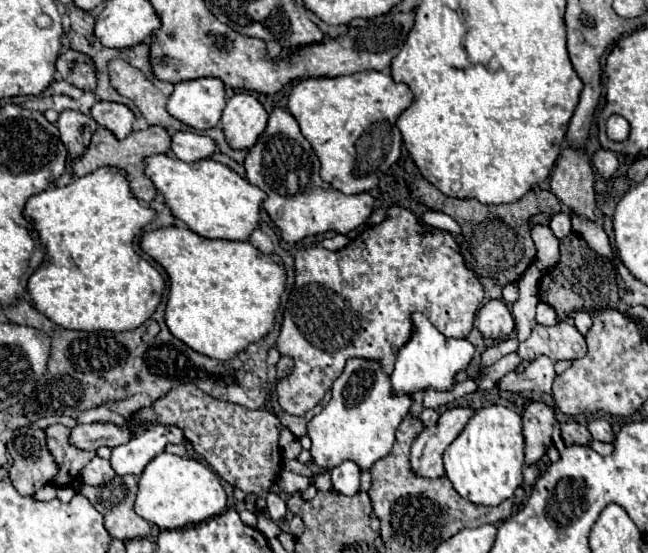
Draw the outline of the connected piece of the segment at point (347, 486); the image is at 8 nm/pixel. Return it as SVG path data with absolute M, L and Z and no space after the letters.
M344 461L342 465L330 469L332 487L342 495L354 495L360 487L360 469L354 461Z

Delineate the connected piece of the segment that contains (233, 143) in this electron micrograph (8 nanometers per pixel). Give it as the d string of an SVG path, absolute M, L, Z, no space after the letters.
M236 93L222 111L222 131L228 145L236 151L244 151L256 145L264 133L268 113L250 93Z

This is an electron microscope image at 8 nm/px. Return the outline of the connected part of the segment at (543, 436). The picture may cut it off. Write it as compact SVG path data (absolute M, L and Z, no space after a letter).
M530 401L522 413L524 441L526 441L526 463L538 463L552 443L554 409L542 401Z

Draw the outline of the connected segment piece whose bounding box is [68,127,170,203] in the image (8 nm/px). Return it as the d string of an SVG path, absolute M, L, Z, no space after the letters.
M148 127L144 131L136 131L130 133L126 139L118 141L114 139L114 135L106 129L98 129L90 141L90 147L86 149L86 155L78 157L76 161L70 161L70 173L74 173L76 177L82 177L84 173L90 173L98 167L118 167L120 171L124 171L124 175L128 177L130 183L130 191L134 193L136 199L150 203L156 197L156 189L154 185L148 181L148 177L144 175L144 157L154 155L154 153L168 153L170 151L170 135L164 127Z

